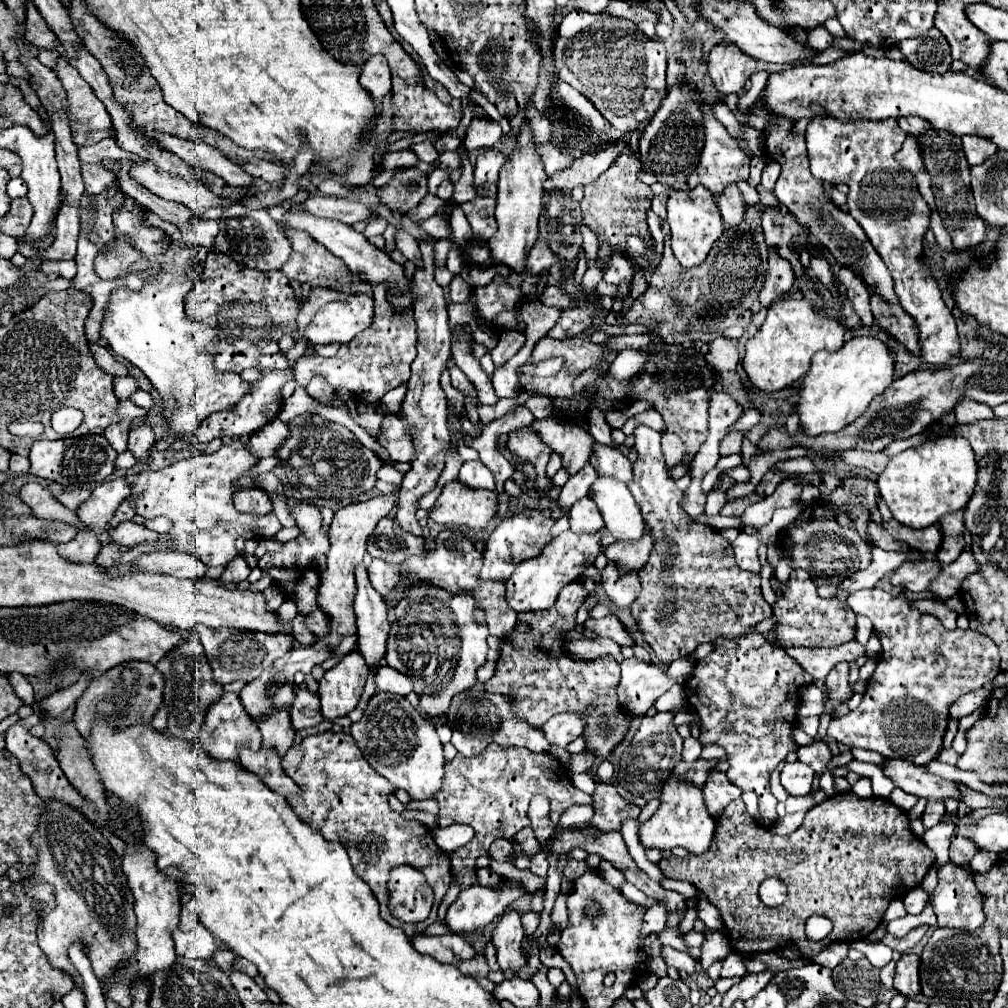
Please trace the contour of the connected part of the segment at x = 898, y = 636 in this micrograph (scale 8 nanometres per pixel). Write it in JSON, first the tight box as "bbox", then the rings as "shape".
{"bbox":[827,590,1000,766],"shape":[[[859,590],[847,596],[847,604],[855,614],[865,614],[875,626],[875,634],[881,640],[883,654],[877,660],[875,674],[867,682],[867,690],[857,710],[835,720],[827,728],[827,736],[853,748],[873,750],[885,758],[907,758],[919,766],[935,760],[943,750],[943,736],[947,730],[949,706],[967,692],[979,690],[991,682],[999,672],[1000,658],[996,644],[981,633],[968,629],[947,630],[935,616],[919,614],[911,608],[911,602],[903,596],[889,596],[885,590]]]}

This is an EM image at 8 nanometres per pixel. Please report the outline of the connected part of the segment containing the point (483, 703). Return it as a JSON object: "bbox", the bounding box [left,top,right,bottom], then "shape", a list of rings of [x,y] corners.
{"bbox":[447,690,547,756],"shape":[[[467,690],[453,698],[447,716],[447,726],[451,728],[451,744],[463,756],[477,756],[489,744],[497,742],[501,746],[525,746],[533,752],[547,752],[547,740],[539,728],[529,726],[523,720],[517,720],[511,712],[511,700],[503,698],[501,694],[489,694],[479,690]]]}

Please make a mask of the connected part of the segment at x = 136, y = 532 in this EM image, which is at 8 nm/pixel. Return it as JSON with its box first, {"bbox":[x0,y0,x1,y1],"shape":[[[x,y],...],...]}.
{"bbox":[109,522,169,546],"shape":[[[121,522],[117,524],[109,536],[119,542],[119,544],[125,544],[125,546],[137,546],[141,544],[143,540],[153,540],[153,538],[169,538],[169,534],[157,534],[157,532],[151,532],[147,530],[145,526],[139,526],[139,524],[133,524],[133,522]]]}

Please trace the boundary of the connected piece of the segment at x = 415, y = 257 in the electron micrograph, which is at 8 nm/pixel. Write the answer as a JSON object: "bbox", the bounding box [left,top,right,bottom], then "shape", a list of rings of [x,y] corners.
{"bbox":[397,232,423,268],"shape":[[[397,232],[397,250],[415,264],[415,268],[423,268],[423,260],[421,260],[421,252],[419,252],[419,244],[413,236],[409,236],[407,232]]]}

